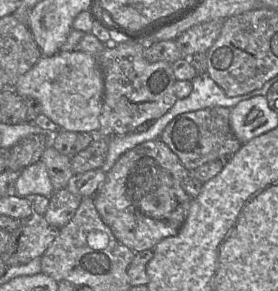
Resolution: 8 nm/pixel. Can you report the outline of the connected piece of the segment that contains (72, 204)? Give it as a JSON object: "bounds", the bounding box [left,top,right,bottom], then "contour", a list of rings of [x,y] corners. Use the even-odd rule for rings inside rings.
{"bounds":[43,188,82,229],"contour":[[[68,188],[53,192],[43,221],[58,229],[67,225],[76,213],[82,198],[72,194]]]}

